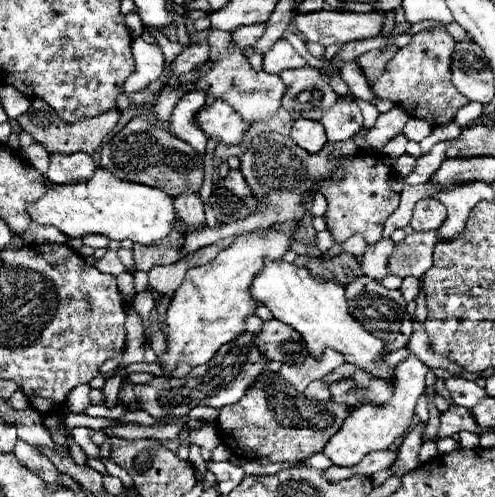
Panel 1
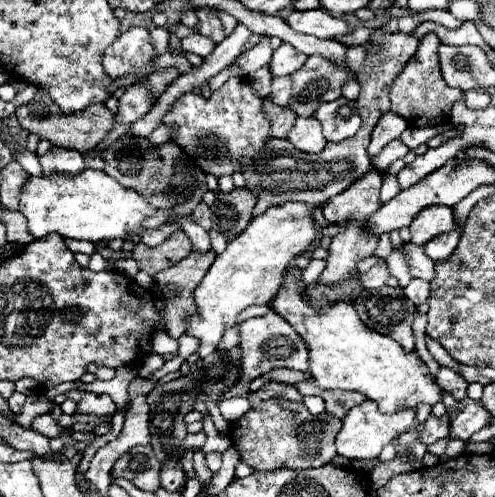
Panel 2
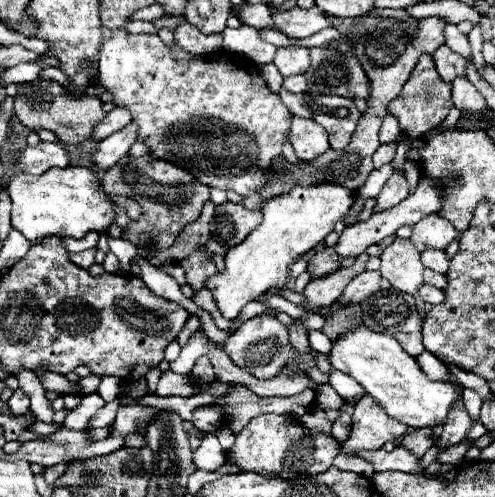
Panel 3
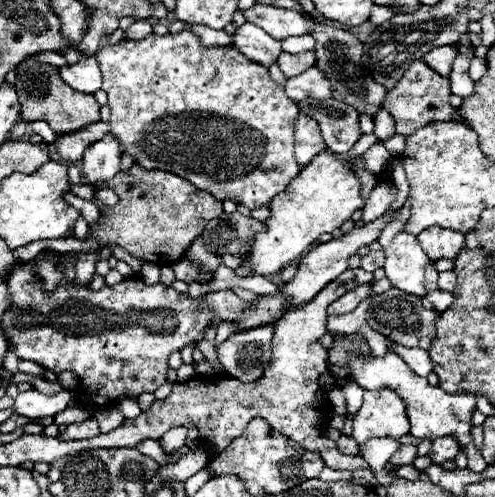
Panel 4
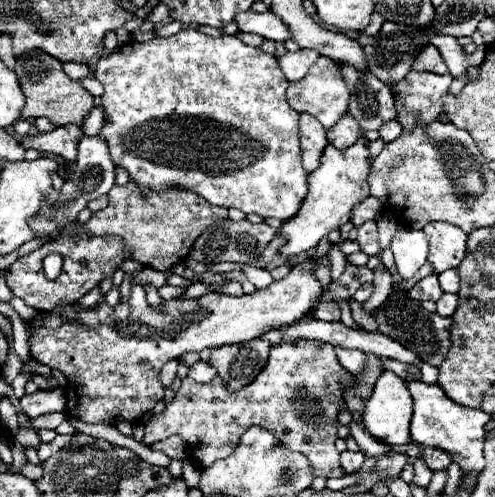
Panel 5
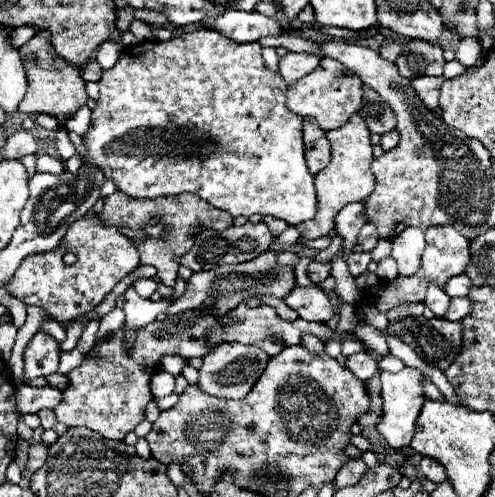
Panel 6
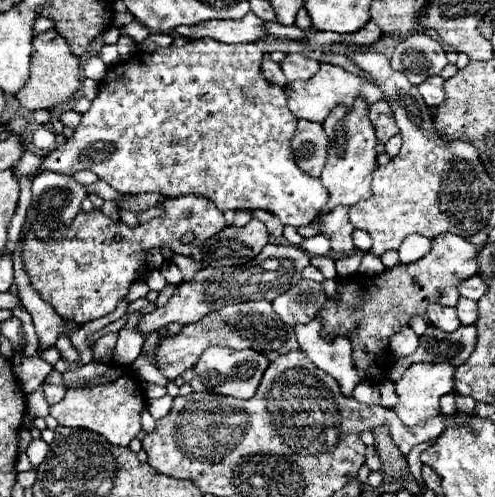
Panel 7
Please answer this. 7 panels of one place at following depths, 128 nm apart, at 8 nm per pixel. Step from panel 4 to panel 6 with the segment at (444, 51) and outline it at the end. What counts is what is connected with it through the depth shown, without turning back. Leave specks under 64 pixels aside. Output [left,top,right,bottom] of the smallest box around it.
[396,40,446,78]

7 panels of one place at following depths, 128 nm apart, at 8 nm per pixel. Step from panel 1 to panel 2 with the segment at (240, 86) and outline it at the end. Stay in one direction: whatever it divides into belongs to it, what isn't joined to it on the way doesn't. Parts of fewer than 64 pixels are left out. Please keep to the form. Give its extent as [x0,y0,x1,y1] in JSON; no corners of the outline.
[196,8,292,106]

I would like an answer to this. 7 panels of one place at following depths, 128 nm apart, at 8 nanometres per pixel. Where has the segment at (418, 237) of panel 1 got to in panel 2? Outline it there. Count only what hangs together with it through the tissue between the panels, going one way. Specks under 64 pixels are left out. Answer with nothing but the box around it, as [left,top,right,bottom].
[402,242,434,280]

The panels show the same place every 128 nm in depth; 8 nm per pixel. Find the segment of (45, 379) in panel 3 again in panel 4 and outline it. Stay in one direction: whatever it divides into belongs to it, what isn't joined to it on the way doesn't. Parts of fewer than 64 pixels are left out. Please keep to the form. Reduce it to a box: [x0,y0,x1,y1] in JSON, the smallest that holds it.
[18,360,44,378]

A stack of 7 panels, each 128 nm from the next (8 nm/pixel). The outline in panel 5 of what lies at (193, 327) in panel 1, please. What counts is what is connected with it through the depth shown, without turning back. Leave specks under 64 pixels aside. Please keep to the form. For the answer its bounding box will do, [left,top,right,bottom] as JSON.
[278,138,370,258]

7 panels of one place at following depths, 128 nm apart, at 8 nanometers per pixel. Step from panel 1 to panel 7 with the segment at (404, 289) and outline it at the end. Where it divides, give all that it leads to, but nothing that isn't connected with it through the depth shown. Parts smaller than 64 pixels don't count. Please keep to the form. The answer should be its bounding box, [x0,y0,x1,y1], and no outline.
[456,298,478,324]

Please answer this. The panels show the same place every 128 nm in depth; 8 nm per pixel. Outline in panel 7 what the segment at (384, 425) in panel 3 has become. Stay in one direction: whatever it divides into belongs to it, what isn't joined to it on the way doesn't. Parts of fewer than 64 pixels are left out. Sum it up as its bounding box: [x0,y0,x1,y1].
[394,364,454,426]

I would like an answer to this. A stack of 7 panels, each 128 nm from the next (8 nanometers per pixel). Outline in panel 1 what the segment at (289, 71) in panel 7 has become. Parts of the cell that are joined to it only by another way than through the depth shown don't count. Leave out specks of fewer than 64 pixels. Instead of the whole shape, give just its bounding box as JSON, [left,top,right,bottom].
[264,38,308,74]

